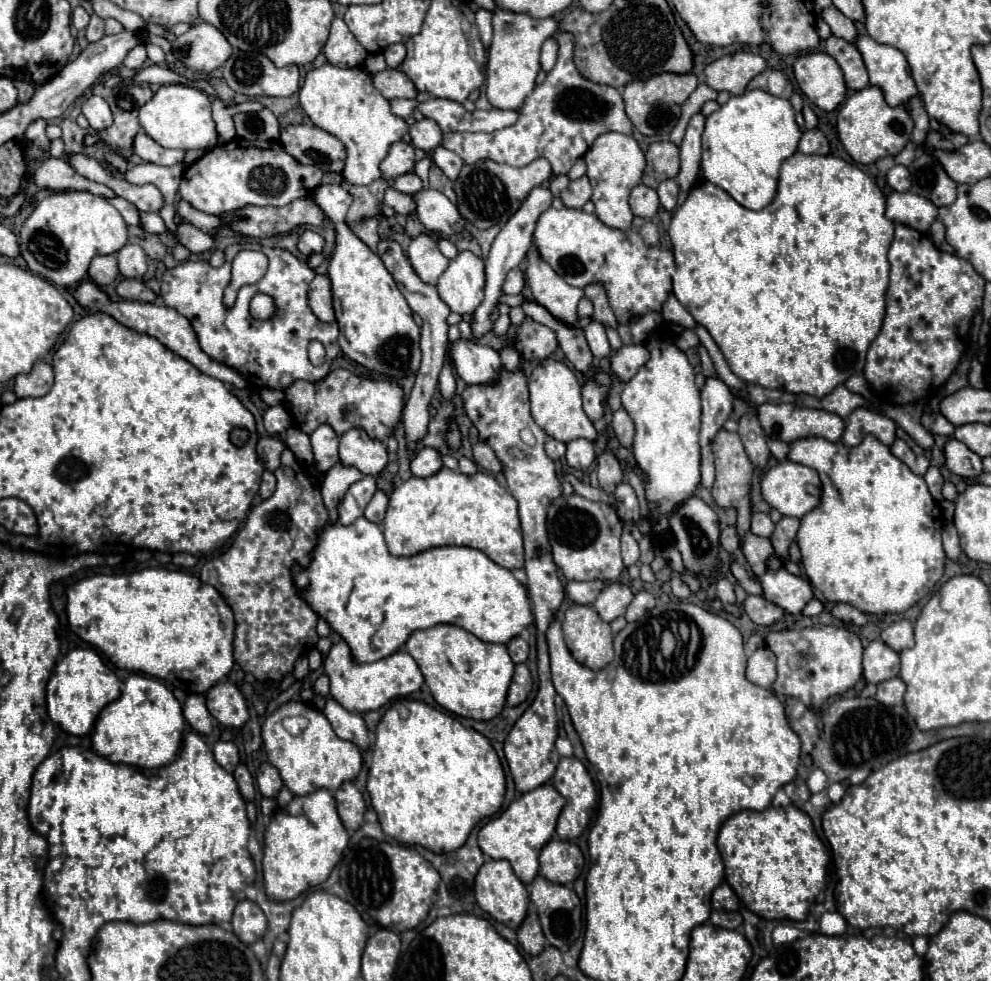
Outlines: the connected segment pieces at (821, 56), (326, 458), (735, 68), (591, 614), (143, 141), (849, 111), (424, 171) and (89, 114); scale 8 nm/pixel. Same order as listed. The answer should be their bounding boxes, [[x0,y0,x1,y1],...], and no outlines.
[[794,52,846,112],[310,424,340,474],[704,52,766,96],[562,604,614,670],[134,130,184,166],[836,86,914,164],[414,157,431,189],[82,96,112,132]]

